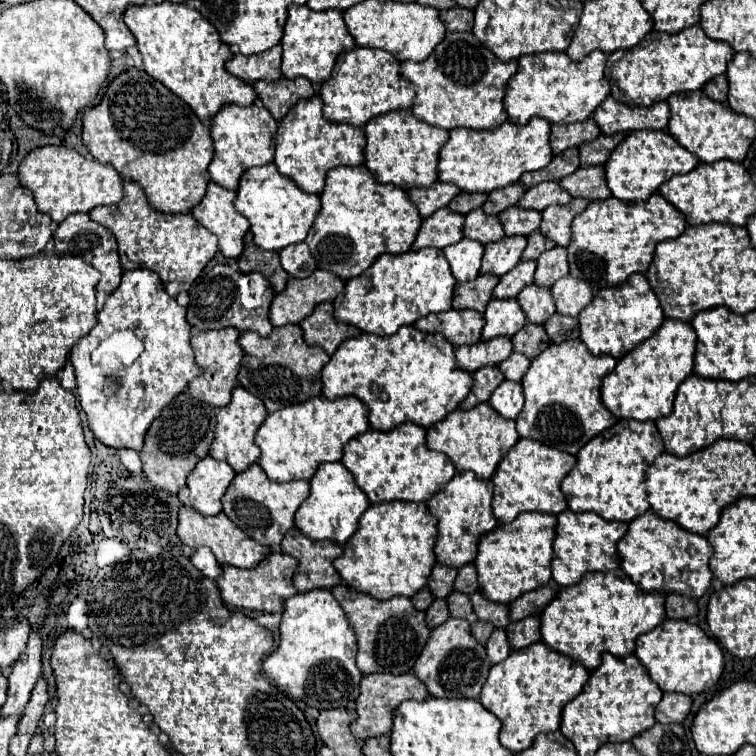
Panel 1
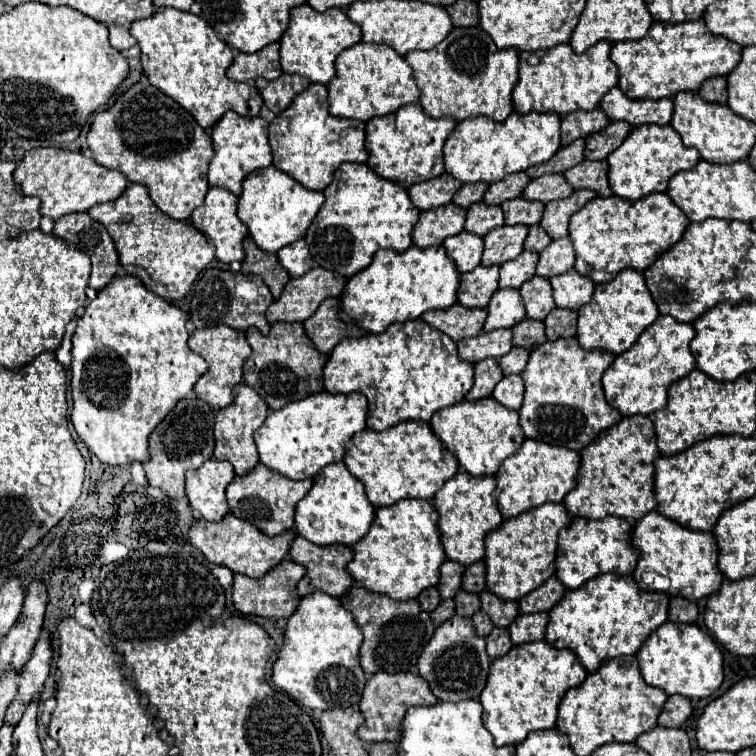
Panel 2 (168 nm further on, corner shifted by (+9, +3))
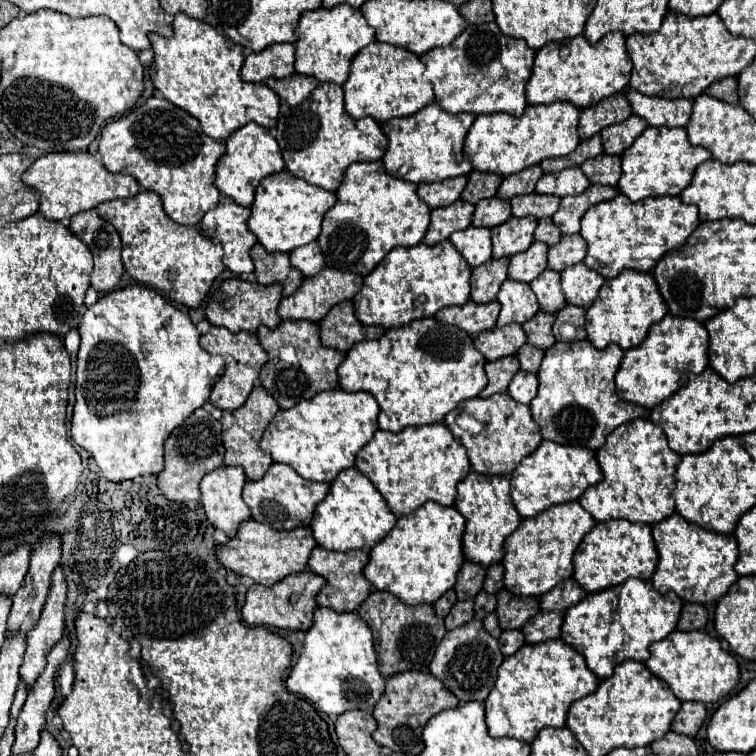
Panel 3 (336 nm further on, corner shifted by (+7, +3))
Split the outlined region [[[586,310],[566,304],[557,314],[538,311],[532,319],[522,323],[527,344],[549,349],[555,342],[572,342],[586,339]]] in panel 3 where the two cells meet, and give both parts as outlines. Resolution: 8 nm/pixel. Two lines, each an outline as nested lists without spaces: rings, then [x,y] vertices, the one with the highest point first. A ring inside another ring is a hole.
[[[566,304],[554,314],[552,333],[556,342],[572,342],[586,339],[586,310],[583,307]]]
[[[538,311],[532,319],[522,323],[522,329],[527,336],[527,344],[539,349],[549,349],[556,339],[552,333],[554,314]]]

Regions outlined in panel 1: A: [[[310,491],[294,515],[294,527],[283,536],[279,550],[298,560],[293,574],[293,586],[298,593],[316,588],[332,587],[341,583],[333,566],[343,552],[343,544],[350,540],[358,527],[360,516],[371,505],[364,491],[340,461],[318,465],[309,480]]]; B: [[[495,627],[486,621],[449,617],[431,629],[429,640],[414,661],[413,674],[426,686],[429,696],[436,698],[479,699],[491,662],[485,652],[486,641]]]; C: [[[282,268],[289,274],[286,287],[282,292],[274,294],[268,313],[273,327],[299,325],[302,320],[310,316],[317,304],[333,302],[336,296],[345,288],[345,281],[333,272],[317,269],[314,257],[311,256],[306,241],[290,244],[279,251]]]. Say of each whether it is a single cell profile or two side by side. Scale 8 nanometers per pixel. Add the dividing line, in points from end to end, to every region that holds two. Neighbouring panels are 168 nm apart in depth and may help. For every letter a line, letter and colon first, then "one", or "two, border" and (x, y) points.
A: two, border (294, 527), (297, 527), (311, 539), (331, 539), (342, 545)
B: two, border (472, 622), (470, 632), (478, 642), (484, 645)
C: two, border (316, 269), (306, 277), (289, 277)

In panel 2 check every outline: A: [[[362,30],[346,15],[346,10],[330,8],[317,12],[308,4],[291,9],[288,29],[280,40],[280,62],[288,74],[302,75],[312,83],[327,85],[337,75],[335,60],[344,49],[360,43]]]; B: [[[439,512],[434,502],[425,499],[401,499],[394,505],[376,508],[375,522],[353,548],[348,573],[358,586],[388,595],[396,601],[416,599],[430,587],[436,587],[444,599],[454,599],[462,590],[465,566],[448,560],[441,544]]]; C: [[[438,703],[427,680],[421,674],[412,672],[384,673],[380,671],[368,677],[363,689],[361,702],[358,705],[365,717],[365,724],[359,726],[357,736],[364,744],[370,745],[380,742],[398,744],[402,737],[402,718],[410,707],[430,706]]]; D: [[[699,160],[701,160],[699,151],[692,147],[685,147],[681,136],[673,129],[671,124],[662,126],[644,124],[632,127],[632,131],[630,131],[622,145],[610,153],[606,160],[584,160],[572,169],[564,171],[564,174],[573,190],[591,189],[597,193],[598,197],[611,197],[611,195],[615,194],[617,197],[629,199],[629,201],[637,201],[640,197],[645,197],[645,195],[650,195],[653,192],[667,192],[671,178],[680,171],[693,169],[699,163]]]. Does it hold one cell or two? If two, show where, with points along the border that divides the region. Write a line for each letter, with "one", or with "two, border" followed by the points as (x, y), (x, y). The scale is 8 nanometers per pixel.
A: one
B: two, border (447, 560), (439, 568), (439, 580), (436, 586)
C: one
D: two, border (606, 159), (608, 163), (607, 180), (609, 187), (614, 193)

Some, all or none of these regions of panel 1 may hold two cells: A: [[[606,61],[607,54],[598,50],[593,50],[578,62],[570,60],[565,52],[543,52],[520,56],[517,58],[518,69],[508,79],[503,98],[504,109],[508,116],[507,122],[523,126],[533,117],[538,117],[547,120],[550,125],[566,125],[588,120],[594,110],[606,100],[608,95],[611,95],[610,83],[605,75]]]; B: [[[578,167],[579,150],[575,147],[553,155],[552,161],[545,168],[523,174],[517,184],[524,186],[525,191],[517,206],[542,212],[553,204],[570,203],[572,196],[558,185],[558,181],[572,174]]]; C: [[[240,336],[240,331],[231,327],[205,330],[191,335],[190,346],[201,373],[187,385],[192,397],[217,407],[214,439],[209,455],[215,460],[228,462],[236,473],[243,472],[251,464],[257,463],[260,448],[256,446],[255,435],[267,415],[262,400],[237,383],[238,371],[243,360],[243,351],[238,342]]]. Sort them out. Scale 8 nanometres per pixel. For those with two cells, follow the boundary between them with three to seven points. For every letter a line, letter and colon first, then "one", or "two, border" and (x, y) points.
A: one
B: two, border (557, 182), (545, 180), (525, 189)
C: two, border (237, 384), (231, 390), (229, 402), (218, 409)

